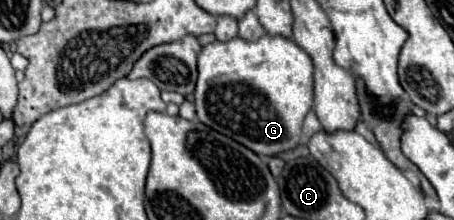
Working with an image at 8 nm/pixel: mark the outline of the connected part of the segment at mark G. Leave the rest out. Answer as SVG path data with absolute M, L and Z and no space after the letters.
M264 35L254 43L240 37L226 43L214 41L202 47L198 55L198 81L194 91L196 115L204 125L234 139L236 143L242 143L244 147L250 147L250 151L256 155L274 157L300 145L302 123L314 101L312 83L312 59L292 39Z

